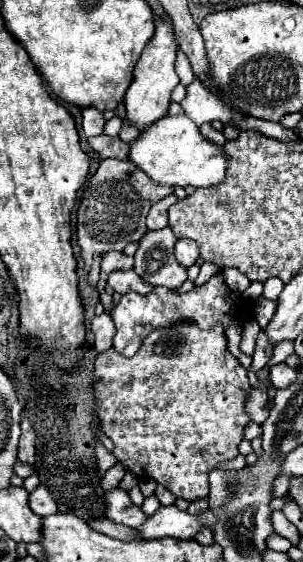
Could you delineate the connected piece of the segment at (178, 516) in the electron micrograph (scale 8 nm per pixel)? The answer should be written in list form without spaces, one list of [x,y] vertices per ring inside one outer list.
[[[161,506],[153,516],[137,528],[143,540],[173,536],[173,538],[193,538],[201,526],[213,526],[213,512],[205,510],[201,516],[191,516],[173,506]]]

